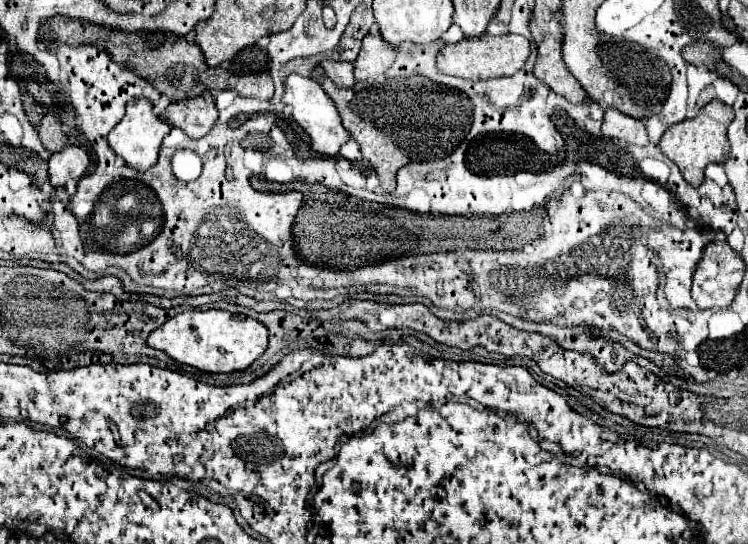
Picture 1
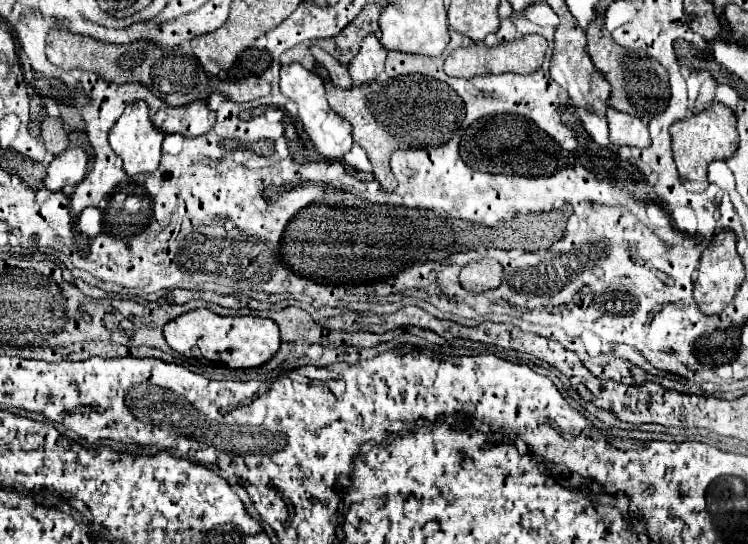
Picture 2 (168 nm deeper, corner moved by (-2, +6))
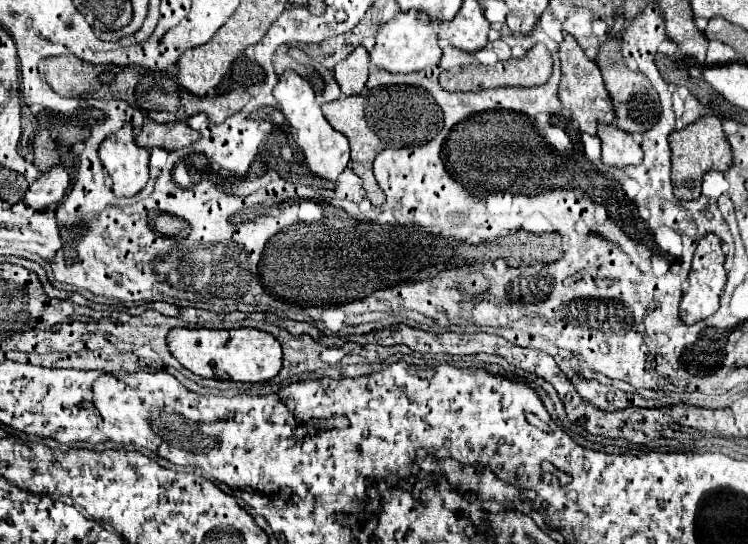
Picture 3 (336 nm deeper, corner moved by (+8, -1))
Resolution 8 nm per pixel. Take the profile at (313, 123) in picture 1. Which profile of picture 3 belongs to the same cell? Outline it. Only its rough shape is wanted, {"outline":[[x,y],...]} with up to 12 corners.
{"outline":[[294,70],[274,98],[316,176],[336,182],[348,138],[326,122],[312,86]]}

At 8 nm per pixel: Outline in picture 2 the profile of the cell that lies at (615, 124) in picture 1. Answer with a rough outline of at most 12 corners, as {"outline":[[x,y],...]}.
{"outline":[[606,111],[610,143],[648,147],[648,127],[632,115]]}

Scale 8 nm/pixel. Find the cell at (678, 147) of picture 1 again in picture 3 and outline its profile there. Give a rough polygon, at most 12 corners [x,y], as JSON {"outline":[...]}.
{"outline":[[702,116],[670,134],[674,196],[698,198],[708,170],[726,172],[722,120]]}

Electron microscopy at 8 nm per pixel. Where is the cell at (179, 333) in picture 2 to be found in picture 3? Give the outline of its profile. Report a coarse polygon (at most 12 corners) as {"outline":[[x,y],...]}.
{"outline":[[172,328],[170,354],[204,378],[260,382],[282,368],[258,328]]}

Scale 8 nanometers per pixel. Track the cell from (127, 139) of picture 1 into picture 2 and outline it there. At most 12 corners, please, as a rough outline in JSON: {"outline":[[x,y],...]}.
{"outline":[[144,101],[126,107],[110,147],[128,177],[160,165],[164,133]]}

